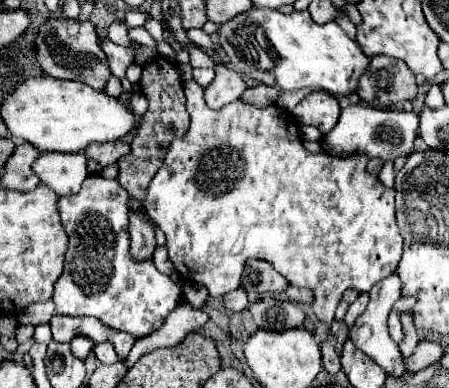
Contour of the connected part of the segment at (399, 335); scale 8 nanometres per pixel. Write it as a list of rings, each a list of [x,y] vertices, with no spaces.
[[[389,313],[389,335],[395,343],[401,343],[405,339],[405,331],[401,327],[401,321],[399,321],[397,313]]]

